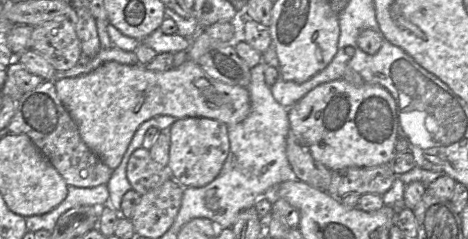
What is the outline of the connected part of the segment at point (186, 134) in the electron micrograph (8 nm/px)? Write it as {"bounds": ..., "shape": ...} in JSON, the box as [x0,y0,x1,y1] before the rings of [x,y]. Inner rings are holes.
{"bounds":[168,118,229,188],"shape":[[[209,118],[176,120],[168,130],[170,150],[168,169],[183,188],[201,188],[211,183],[220,173],[229,154],[228,126]]]}

